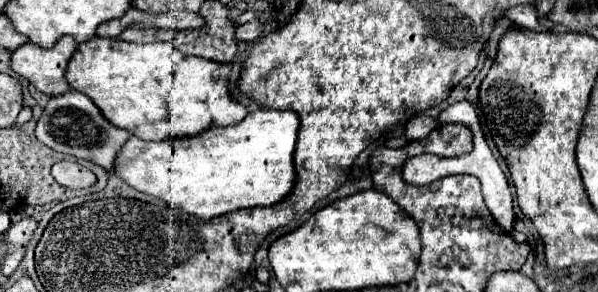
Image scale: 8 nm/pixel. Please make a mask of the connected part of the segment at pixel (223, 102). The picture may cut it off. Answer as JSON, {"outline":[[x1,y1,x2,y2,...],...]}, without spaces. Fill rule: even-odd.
{"outline":[[100,38,78,44,66,66,66,82,86,94,102,116,142,140,200,134,212,124,236,124,248,110,230,98,230,66,198,56,182,56,170,42,132,44,120,38]]}

